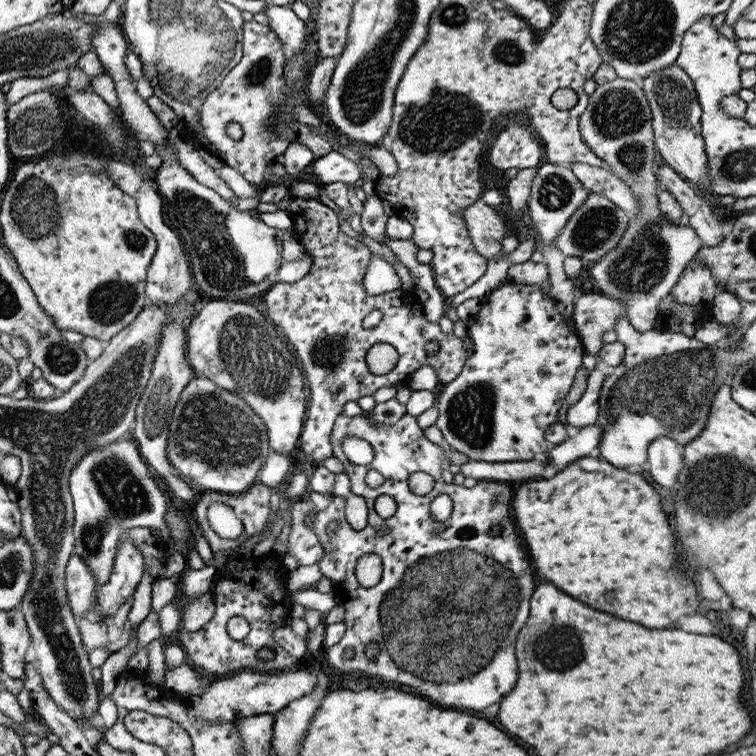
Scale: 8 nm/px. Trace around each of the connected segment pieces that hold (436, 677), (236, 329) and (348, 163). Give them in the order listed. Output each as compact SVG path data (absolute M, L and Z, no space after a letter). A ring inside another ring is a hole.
M341 412L333 421L329 444L333 450L333 458L343 464L342 473L349 478L349 492L365 501L367 520L362 530L352 530L345 520L345 498L336 495L324 511L312 512L315 519L311 530L326 552L317 563L318 568L332 584L331 592L336 605L343 608L342 622L345 625L341 639L326 649L327 664L332 669L339 670L339 674L347 674L347 678L379 678L383 686L395 686L395 690L403 690L403 686L407 686L407 694L415 694L415 698L427 698L427 702L435 702L435 706L481 710L497 702L515 684L513 642L517 630L523 627L527 620L527 604L533 592L533 574L523 554L523 548L519 546L515 526L511 522L511 489L501 481L477 482L471 488L443 482L441 470L447 469L451 464L443 447L446 447L446 452L449 452L450 447L429 442L415 422L415 417L407 413L399 418L397 423L385 425L373 423L363 412L353 417ZM343 435L353 435L369 443L373 450L373 459L369 464L359 466L347 460L347 456L341 452ZM369 470L376 470L383 475L384 482L381 486L369 488L365 484L365 473ZM413 472L425 472L433 476L433 490L429 494L417 496L409 490L407 477ZM381 494L395 499L396 510L389 518L379 518L373 510L373 501ZM438 494L449 496L452 504L453 513L443 522L435 522L429 516L429 502ZM329 522L337 522L338 528L334 534L327 532ZM379 526L387 528L388 531L383 535L375 535L375 528ZM494 526L499 527L497 536L490 534ZM363 554L377 554L382 559L379 582L370 588L362 588L354 578L356 559ZM369 642L375 642L379 648L379 653L371 658L365 655ZM347 650L353 650L351 658L343 656ZM399 676L407 678L407 682L399 682Z
M212 300L186 321L185 356L195 375L208 378L227 392L239 396L263 421L268 438L268 448L277 453L289 454L301 434L305 416L305 392L303 378L293 354L277 336L274 324L267 316L257 311L252 303L242 301Z
M329 151L322 157L316 157L311 162L311 172L317 180L318 186L327 186L333 182L352 185L359 180L359 169L353 161L337 151Z

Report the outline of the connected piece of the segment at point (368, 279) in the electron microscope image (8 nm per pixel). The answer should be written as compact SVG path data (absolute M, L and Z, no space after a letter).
M371 253L361 284L363 284L363 290L367 292L367 296L377 296L399 289L400 278L391 263L387 263L379 255Z

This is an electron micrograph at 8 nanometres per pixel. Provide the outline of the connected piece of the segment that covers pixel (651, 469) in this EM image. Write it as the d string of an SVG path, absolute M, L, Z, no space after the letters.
M655 437L647 445L647 472L651 480L672 488L679 469L683 468L683 446L673 438Z

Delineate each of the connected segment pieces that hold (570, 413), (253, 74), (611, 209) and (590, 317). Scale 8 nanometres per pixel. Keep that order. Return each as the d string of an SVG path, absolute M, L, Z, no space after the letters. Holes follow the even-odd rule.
M593 367L586 377L586 386L580 398L566 412L566 421L571 426L583 427L598 420L598 399L605 374Z
M255 20L245 21L242 24L241 36L241 56L240 60L227 70L224 78L220 80L218 86L202 102L199 110L198 126L195 129L186 129L186 138L191 143L201 145L201 148L211 151L211 153L221 153L225 157L225 164L233 170L237 170L241 176L247 180L249 185L260 187L266 185L263 177L267 163L273 163L281 158L285 148L289 146L287 139L280 140L271 129L274 124L271 116L276 112L281 112L285 101L288 100L288 88L284 80L284 55L285 46L281 40L275 36L275 32L267 26L260 25ZM229 122L237 122L241 126L241 138L239 141L231 140L225 133L225 128Z
M593 193L571 214L565 226L559 230L559 234L557 234L557 238L555 238L553 243L561 251L563 258L575 256L575 258L580 258L583 262L592 264L601 255L617 245L617 241L619 241L619 238L623 235L623 230L629 223L629 217L627 213L615 206L613 202Z
M589 290L574 301L570 324L584 352L597 356L599 347L603 345L601 334L613 329L615 319L623 316L626 316L625 304L621 300Z

